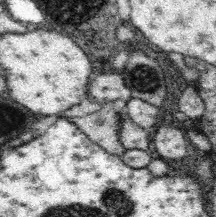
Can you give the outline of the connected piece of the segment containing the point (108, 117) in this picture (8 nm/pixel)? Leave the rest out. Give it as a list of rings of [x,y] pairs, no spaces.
[[[122,99],[102,102],[100,110],[83,118],[74,118],[72,122],[81,129],[81,132],[88,135],[92,142],[99,144],[110,154],[121,157],[124,154],[124,147],[117,135],[120,128],[118,114],[120,111],[126,111],[126,103]]]

